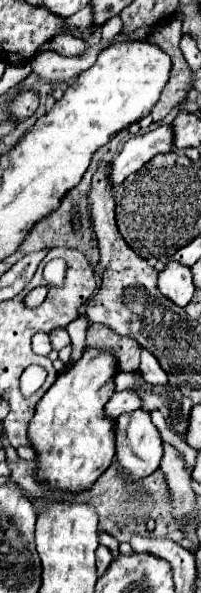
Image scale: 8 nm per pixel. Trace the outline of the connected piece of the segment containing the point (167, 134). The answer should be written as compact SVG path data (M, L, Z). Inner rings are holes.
M158 126L144 136L130 138L118 158L110 164L108 180L112 186L120 186L132 172L140 170L156 154L170 152L172 148L172 126Z

